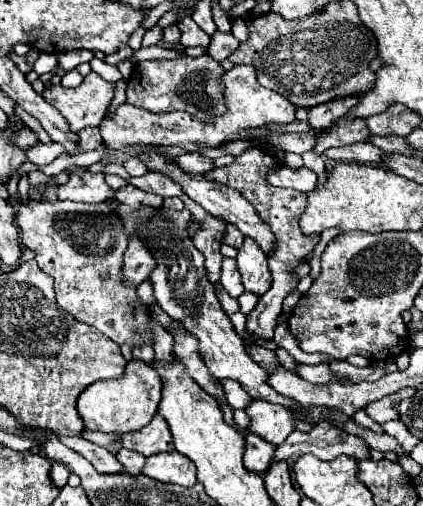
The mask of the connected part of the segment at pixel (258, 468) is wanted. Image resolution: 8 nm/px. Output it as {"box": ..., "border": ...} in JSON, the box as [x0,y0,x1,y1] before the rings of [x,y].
{"box":[244,433,276,475],"border":[[[254,433],[246,435],[246,445],[244,445],[244,467],[252,473],[264,475],[272,463],[276,447],[268,441],[262,441]]]}

